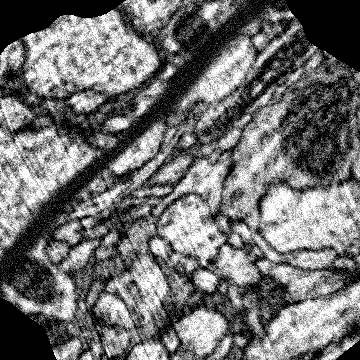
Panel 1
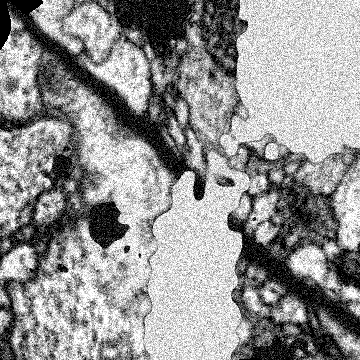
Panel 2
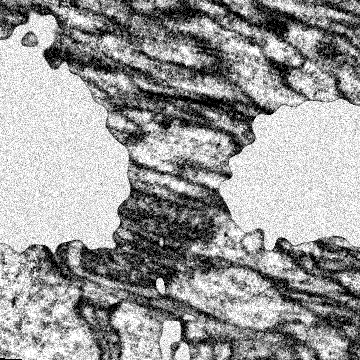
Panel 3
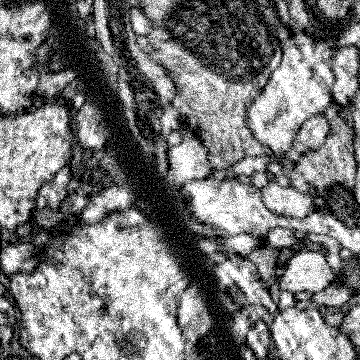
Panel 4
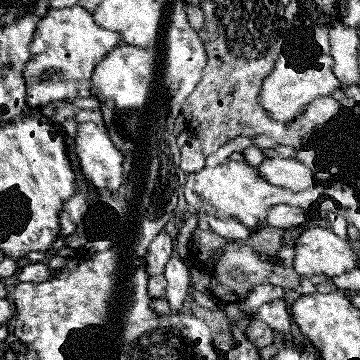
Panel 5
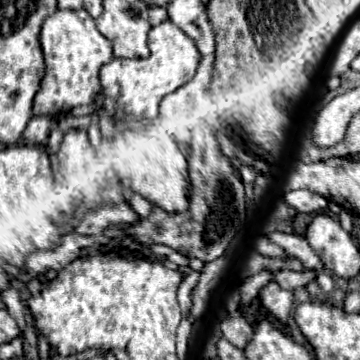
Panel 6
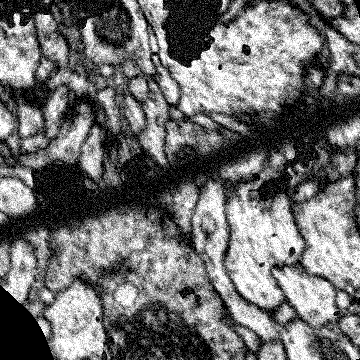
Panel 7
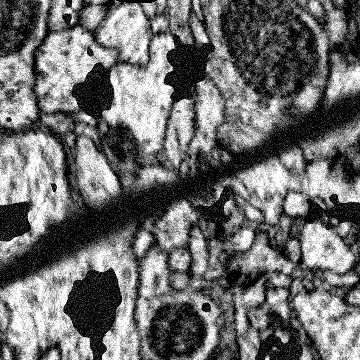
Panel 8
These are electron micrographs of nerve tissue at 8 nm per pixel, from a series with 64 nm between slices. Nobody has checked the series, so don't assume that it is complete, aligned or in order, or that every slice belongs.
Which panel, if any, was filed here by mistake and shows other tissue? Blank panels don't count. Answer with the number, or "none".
3

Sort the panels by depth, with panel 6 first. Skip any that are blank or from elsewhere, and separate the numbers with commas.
6, 7, 8, 5, 4, 1, 2

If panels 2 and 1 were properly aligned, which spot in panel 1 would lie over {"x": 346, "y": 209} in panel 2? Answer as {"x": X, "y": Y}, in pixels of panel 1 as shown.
{"x": 277, "y": 327}

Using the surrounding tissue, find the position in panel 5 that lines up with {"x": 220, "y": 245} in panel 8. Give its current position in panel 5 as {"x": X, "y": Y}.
{"x": 194, "y": 264}

